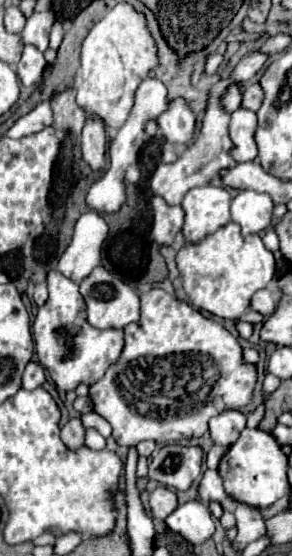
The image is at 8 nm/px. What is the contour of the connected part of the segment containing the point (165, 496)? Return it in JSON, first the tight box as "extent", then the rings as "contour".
{"extent":[150,486,178,520],"contour":[[[158,486],[152,494],[150,494],[150,508],[152,508],[152,516],[166,520],[166,516],[170,516],[170,512],[174,512],[174,508],[178,506],[178,498],[176,492],[166,488],[166,486]]]}

